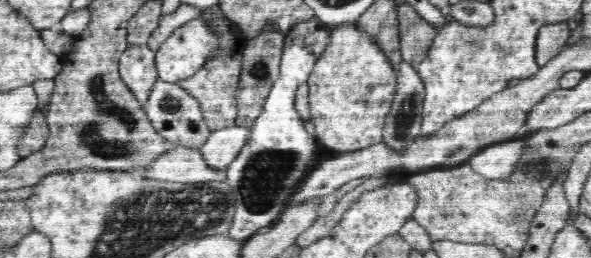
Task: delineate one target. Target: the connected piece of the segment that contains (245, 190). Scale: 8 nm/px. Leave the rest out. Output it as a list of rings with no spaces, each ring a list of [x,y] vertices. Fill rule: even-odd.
[[[314,16],[297,23],[285,35],[278,79],[271,87],[262,112],[250,127],[246,145],[225,170],[226,183],[235,197],[235,214],[227,235],[236,241],[243,242],[260,227],[272,225],[288,207],[290,196],[318,163],[318,141],[304,127],[305,120],[296,111],[295,99],[297,87],[307,83],[334,27],[334,24],[324,23]]]

